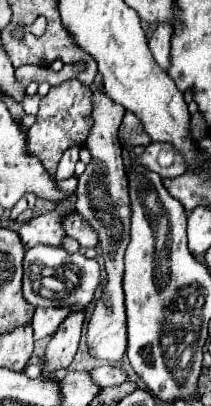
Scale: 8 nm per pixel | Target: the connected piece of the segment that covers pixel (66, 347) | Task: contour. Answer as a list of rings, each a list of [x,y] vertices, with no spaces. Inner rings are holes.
[[[71,310],[69,318],[61,322],[57,332],[53,334],[47,352],[45,352],[45,364],[47,372],[55,372],[59,368],[67,368],[77,352],[81,326],[85,320],[85,310]]]

